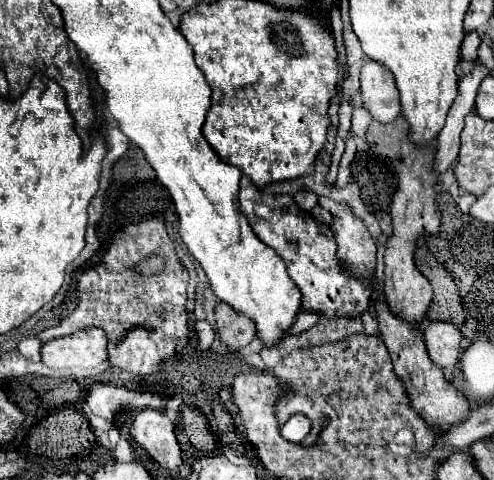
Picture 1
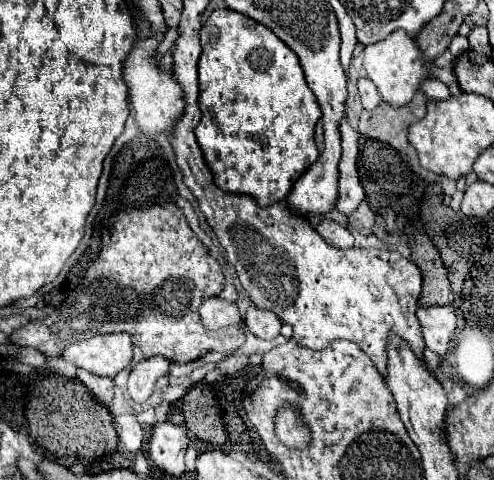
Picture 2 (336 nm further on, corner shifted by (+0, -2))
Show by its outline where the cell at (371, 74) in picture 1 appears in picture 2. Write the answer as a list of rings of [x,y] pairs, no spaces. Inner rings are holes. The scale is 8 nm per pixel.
[[[396,30],[388,38],[366,46],[364,48],[364,68],[368,72],[368,78],[378,86],[382,98],[390,106],[408,104],[412,100],[414,92],[418,90],[418,86],[430,76],[430,72],[434,72],[434,78],[444,82],[444,84],[456,82],[456,76],[452,76],[450,68],[438,68],[438,66],[432,66],[432,64],[426,66],[424,54],[420,52],[416,40],[404,30]]]

